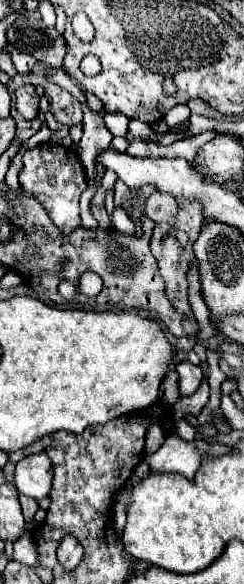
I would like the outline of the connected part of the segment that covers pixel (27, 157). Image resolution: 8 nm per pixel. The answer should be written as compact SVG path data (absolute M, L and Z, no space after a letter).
M42 143L42 145L26 151L22 157L22 163L24 163L22 171L18 173L20 187L26 193L34 195L34 199L38 199L44 205L52 223L62 233L72 233L74 229L78 229L78 225L80 225L78 201L80 201L82 191L86 189L86 173L76 157L76 153L64 145Z

